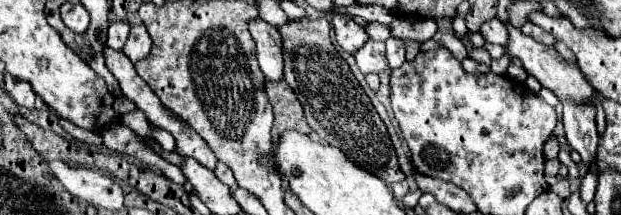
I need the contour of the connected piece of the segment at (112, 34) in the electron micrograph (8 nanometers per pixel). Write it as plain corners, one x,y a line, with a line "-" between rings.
114,22
114,24
108,26
106,44
114,50
122,50
126,40
128,40
128,34
130,34
130,24
128,22

